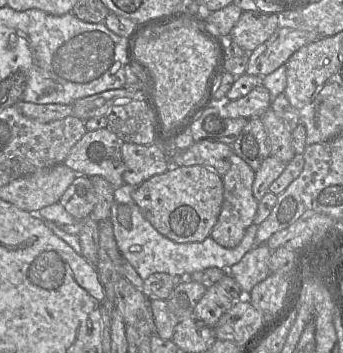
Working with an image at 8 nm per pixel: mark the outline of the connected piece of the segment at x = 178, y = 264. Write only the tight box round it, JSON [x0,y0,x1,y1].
[110,184,257,279]

